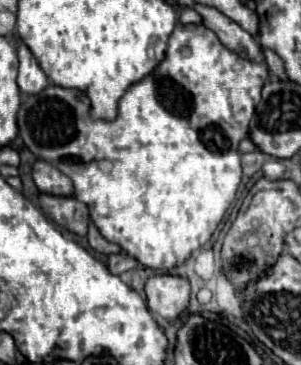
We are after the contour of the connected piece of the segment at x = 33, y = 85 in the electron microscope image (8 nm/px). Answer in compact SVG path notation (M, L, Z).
M26 45L18 47L18 59L20 59L20 73L18 73L20 91L28 93L28 95L42 93L50 85L50 81L46 79L44 71L40 69L38 61L34 59L34 55L30 53L30 49Z

